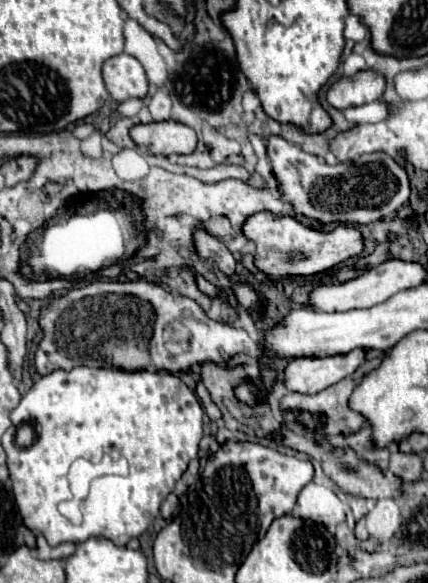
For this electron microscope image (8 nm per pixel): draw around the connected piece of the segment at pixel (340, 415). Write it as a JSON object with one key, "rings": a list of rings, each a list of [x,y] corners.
{"rings":[[[383,353],[381,357],[375,357],[375,359],[365,361],[351,377],[345,377],[343,381],[339,381],[339,383],[335,383],[335,385],[323,389],[321,393],[315,393],[315,395],[301,395],[301,393],[293,393],[293,391],[287,393],[287,395],[281,399],[281,411],[283,411],[285,423],[293,423],[293,421],[295,421],[295,417],[289,413],[291,409],[303,409],[303,411],[325,413],[325,415],[327,415],[327,425],[325,425],[325,429],[323,429],[323,433],[327,433],[327,435],[349,435],[349,433],[357,433],[357,431],[367,423],[367,419],[365,419],[361,413],[355,413],[353,409],[349,409],[349,397],[351,397],[353,389],[361,383],[361,379],[383,363],[385,355],[387,355],[387,353]]]}

